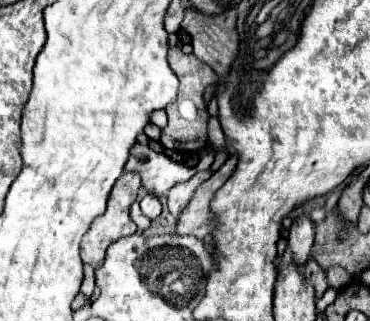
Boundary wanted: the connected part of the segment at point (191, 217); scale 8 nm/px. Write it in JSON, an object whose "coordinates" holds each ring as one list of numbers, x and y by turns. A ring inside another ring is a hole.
{"coordinates":[[229,156,227,162,195,190,195,196,191,198,187,208,181,212,181,216,175,224,175,230,171,234,179,234,179,236,189,234,199,240,209,236,209,232,213,228,213,220,211,220,213,216,209,212,209,202,213,200,215,192,227,182,227,178,233,174,235,164,237,164,237,156]]}

